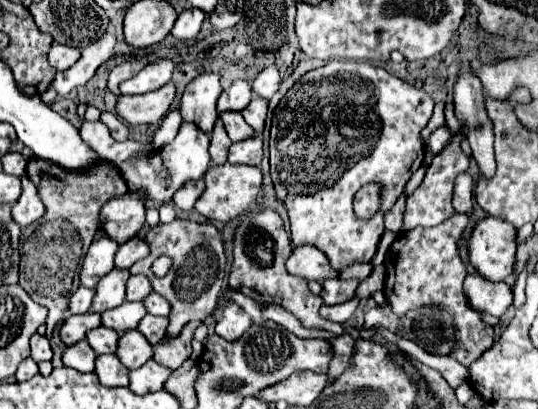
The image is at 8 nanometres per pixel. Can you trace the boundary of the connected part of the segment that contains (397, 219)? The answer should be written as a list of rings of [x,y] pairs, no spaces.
[[[398,196],[396,204],[386,212],[386,218],[384,218],[384,228],[386,228],[388,232],[398,234],[398,232],[402,230],[404,210],[406,210],[406,196]]]

